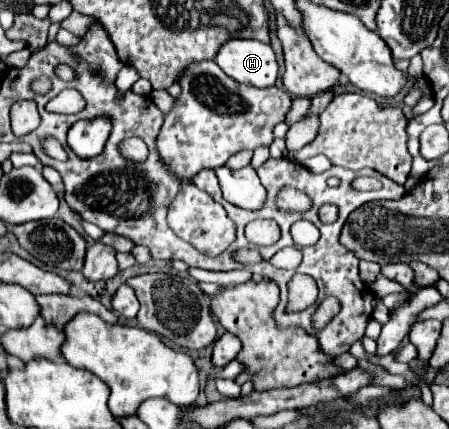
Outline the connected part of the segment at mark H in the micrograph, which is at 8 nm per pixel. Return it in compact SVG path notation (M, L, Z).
M231 40L225 42L215 62L237 82L267 88L275 86L279 66L269 44L259 40Z

